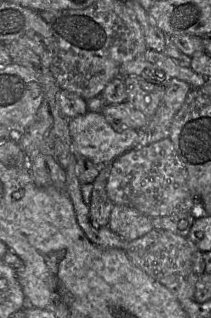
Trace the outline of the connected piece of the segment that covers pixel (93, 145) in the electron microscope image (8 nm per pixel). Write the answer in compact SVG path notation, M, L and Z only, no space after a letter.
M87 112L69 121L69 130L73 142L74 153L90 160L97 167L108 166L119 156L140 145L148 145L142 141L143 131L134 129L114 129L101 112Z

